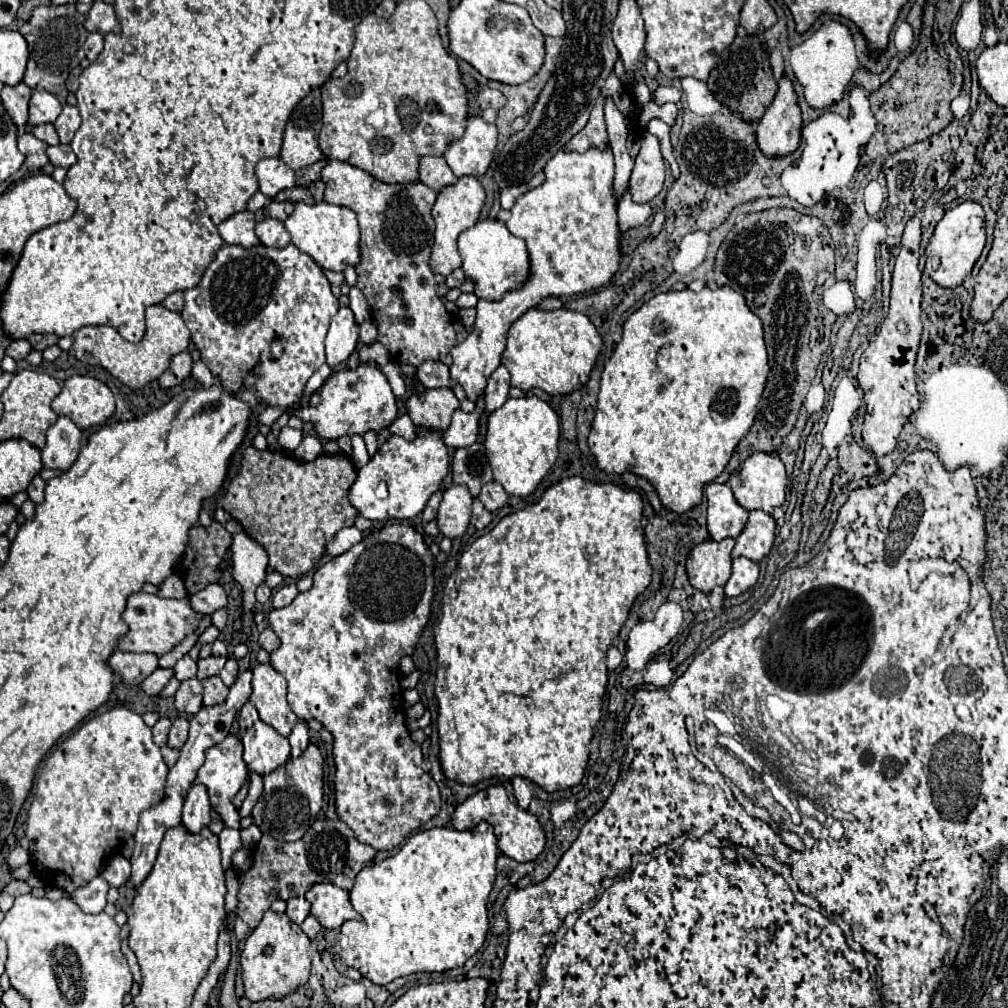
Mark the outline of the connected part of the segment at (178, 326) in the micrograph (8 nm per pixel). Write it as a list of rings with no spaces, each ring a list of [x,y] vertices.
[[[155,304],[147,308],[147,330],[145,330],[143,340],[137,344],[125,342],[125,338],[121,338],[119,332],[111,326],[85,326],[73,334],[73,340],[75,340],[73,352],[77,360],[91,364],[91,366],[105,368],[121,384],[127,384],[131,388],[143,388],[145,384],[157,380],[169,368],[169,360],[175,354],[187,350],[189,330],[181,314],[171,312],[163,308],[161,304]]]

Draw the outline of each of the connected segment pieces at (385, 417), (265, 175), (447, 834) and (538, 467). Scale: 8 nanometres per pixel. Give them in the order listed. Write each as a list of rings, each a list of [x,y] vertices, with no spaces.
[[[359,364],[355,370],[341,370],[327,378],[327,382],[319,390],[321,404],[316,407],[307,407],[295,412],[300,418],[315,424],[315,430],[325,440],[337,440],[343,434],[365,434],[367,430],[379,432],[381,428],[387,428],[397,418],[397,400],[391,392],[391,386],[385,378],[385,374],[371,364]]]
[[[263,158],[257,164],[259,190],[267,198],[275,198],[281,190],[295,186],[295,172],[281,158]]]
[[[481,822],[463,832],[449,826],[417,832],[395,856],[363,868],[351,890],[351,904],[363,920],[341,926],[339,956],[343,964],[359,970],[373,984],[389,984],[411,972],[443,972],[463,966],[483,946],[489,930],[487,898],[495,882],[495,860],[497,838],[491,824]]]
[[[537,396],[507,398],[487,422],[485,448],[493,470],[493,480],[505,488],[507,494],[527,496],[531,494],[547,470],[557,460],[559,444],[559,416],[557,412]]]

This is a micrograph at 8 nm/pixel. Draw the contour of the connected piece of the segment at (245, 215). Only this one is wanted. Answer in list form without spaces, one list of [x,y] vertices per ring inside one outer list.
[[[249,210],[237,212],[219,226],[219,234],[225,240],[225,244],[235,244],[243,248],[251,248],[259,244],[259,238],[255,236],[255,216]]]

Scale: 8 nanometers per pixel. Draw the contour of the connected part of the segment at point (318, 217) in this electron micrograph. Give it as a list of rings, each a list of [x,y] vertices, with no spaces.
[[[303,202],[295,204],[295,212],[285,220],[285,228],[291,234],[291,242],[303,252],[309,254],[321,268],[343,272],[347,266],[357,266],[361,262],[359,254],[359,224],[353,210],[345,206],[335,206],[319,202],[307,206]]]

